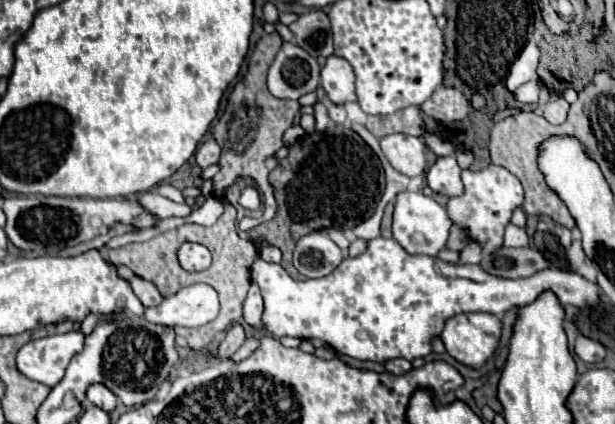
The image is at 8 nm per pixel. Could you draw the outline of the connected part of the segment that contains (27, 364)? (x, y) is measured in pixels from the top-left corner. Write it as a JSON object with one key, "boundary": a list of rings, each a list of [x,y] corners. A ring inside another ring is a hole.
{"boundary":[[[82,331],[52,335],[26,343],[16,355],[16,367],[28,379],[54,387],[70,363],[70,359],[84,347]]]}

